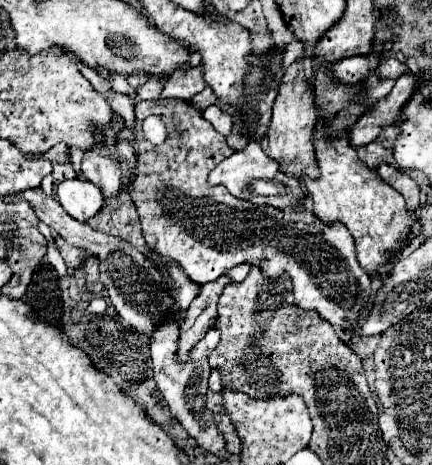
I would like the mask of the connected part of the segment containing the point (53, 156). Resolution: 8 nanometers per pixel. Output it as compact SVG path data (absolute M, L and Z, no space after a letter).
M58 143L58 145L54 145L54 147L52 147L44 157L50 159L50 161L68 161L66 151L68 151L68 147L66 147L64 143Z

